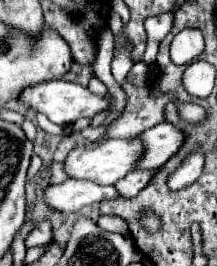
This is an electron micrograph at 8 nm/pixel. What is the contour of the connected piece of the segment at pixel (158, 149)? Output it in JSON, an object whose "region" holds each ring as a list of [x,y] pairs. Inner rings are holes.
{"region":[[[156,124],[154,128],[146,130],[144,134],[136,136],[144,142],[144,158],[136,162],[138,170],[156,170],[160,168],[172,154],[178,152],[184,134],[170,124]]]}

